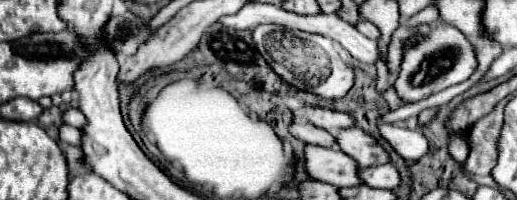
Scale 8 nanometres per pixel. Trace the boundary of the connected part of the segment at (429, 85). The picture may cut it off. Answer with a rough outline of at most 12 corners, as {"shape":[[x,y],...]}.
{"shape":[[436,22],[406,50],[394,88],[418,102],[468,80],[470,40]]}

